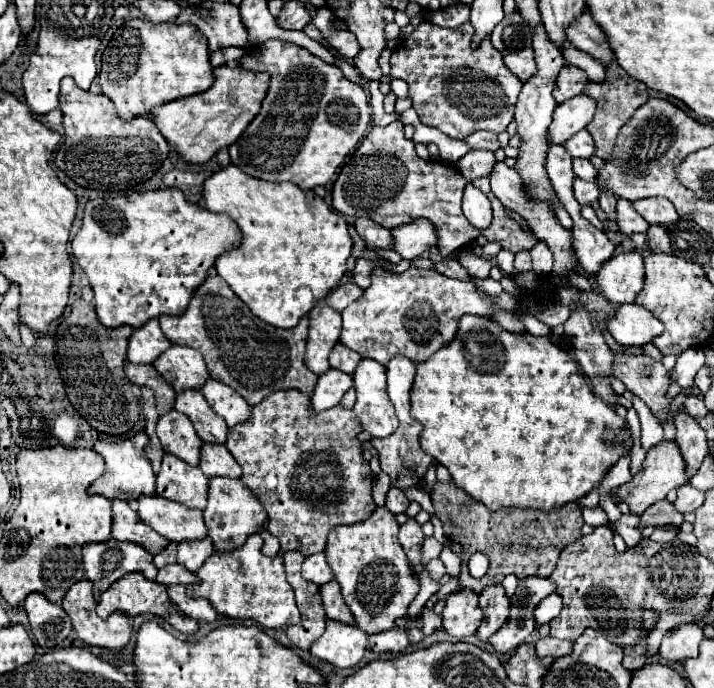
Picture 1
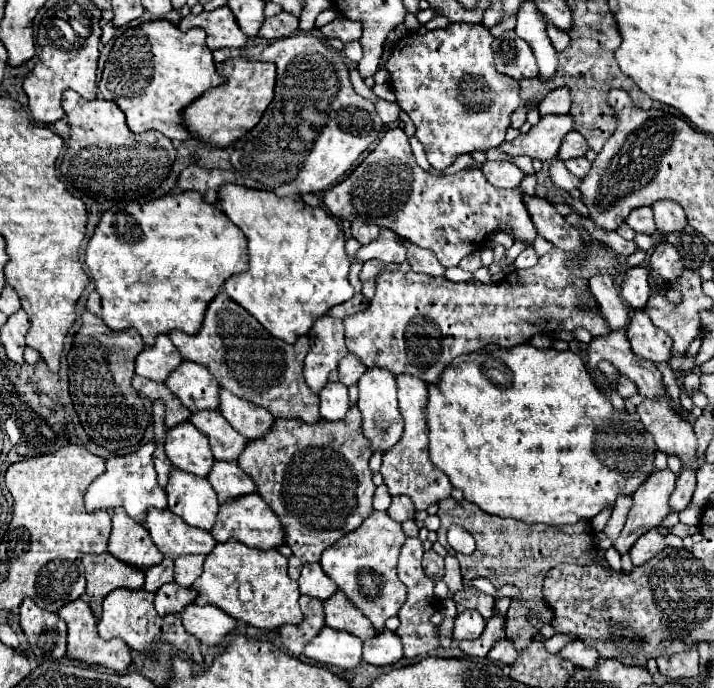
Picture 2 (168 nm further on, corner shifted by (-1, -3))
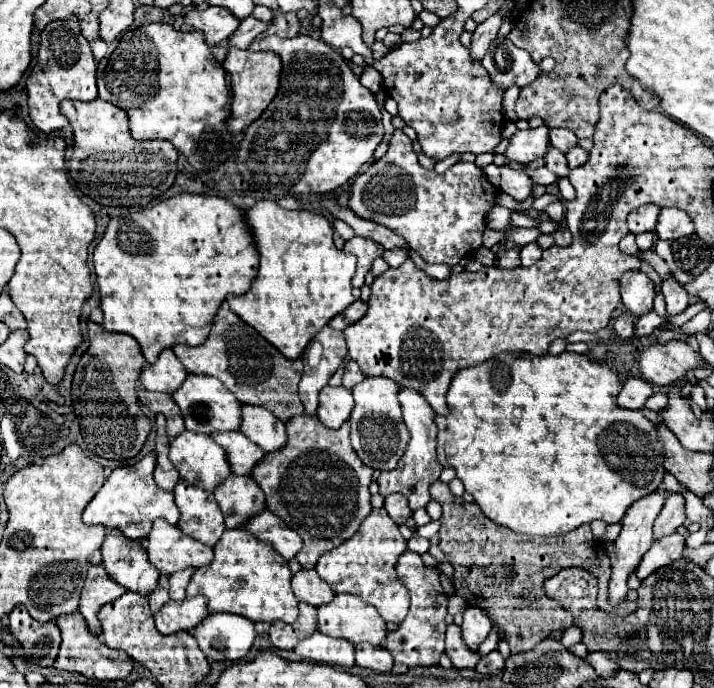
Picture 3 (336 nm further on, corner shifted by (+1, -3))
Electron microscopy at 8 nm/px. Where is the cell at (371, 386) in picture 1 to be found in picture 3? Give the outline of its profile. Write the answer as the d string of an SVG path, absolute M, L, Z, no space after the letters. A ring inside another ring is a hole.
M365 377L353 387L355 409L349 417L351 423L351 445L361 457L361 461L373 469L395 469L397 461L409 441L407 427L401 417L401 407L397 401L399 385L389 381L389 377Z

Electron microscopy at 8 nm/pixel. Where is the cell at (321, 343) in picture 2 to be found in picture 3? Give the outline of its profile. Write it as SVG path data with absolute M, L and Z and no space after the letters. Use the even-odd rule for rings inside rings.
M325 325L307 345L303 353L303 375L299 381L299 397L307 415L317 411L317 395L327 385L329 377L339 369L347 355L347 343L343 331Z

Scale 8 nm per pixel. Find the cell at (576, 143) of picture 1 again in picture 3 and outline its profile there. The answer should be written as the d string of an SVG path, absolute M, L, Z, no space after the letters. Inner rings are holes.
M551 129L549 139L551 139L551 145L563 153L577 147L577 141L579 141L569 129Z

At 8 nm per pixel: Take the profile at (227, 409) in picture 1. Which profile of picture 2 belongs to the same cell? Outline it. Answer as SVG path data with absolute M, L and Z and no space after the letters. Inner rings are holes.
M221 391L221 415L233 425L235 431L239 431L247 439L259 439L267 429L271 429L271 423L275 423L275 417L253 403L247 403L229 391Z

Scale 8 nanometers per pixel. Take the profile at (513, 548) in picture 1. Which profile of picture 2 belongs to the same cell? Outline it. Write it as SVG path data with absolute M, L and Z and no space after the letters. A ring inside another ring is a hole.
M447 497L439 501L439 519L441 519L441 529L437 531L437 541L461 563L461 573L465 579L477 579L485 577L489 579L497 589L503 585L513 585L519 589L519 599L511 601L509 607L509 625L505 627L507 639L513 641L517 653L527 649L527 645L535 639L539 629L529 623L529 617L537 617L541 623L551 623L553 621L553 609L545 605L543 601L543 577L547 575L549 569L553 569L559 563L579 563L579 565L589 565L597 561L597 545L595 545L595 533L589 521L579 521L575 525L565 525L565 527L549 527L549 525L527 525L517 519L501 519L497 515L489 515L481 511L475 503L469 501L455 501L453 497ZM449 525L461 525L465 527L475 543L477 549L471 555L461 555L455 553L445 539L447 527Z

